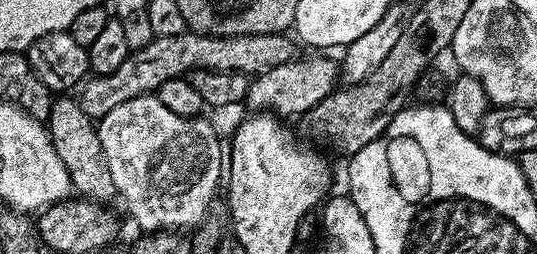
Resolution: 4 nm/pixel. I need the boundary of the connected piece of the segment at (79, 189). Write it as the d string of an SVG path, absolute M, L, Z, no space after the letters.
M59 95L52 100L49 118L51 142L57 151L57 159L65 163L65 171L71 180L71 188L82 198L100 203L116 200L117 192L114 187L109 162L105 150L98 138L96 122L85 111L81 111L78 100L71 95Z

